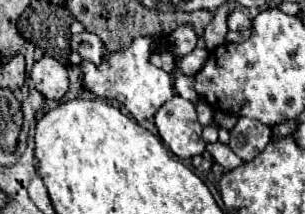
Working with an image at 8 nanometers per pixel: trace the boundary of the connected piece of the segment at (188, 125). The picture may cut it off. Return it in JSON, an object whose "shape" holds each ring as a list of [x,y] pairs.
{"shape":[[[173,96],[153,118],[153,124],[165,146],[179,158],[193,158],[203,154],[205,140],[197,122],[197,102]]]}

